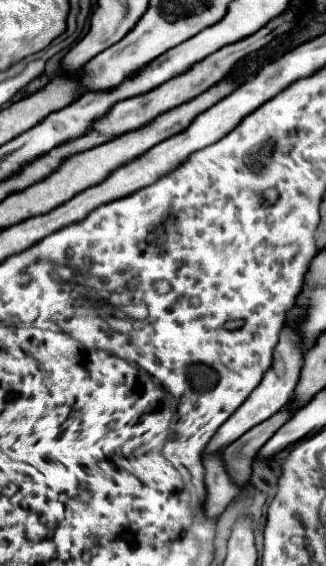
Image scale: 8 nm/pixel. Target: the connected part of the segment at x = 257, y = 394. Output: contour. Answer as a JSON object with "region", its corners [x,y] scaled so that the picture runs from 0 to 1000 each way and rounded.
{"region":[[[865,581],[859,588],[859,602],[840,617],[840,638],[834,648],[816,655],[810,670],[798,673],[798,680],[767,694],[767,701],[724,723],[724,730],[712,730],[712,737],[675,751],[663,772],[650,772],[650,779],[632,786],[626,800],[650,800],[650,793],[693,793],[693,786],[706,786],[712,779],[724,779],[730,772],[742,772],[761,758],[785,754],[791,747],[816,744],[822,737],[834,737],[840,730],[853,730],[859,723],[871,723],[871,716],[890,708],[896,691],[914,677],[914,663],[920,663],[920,648],[926,648],[926,617],[914,606],[914,595],[896,581]]]}

